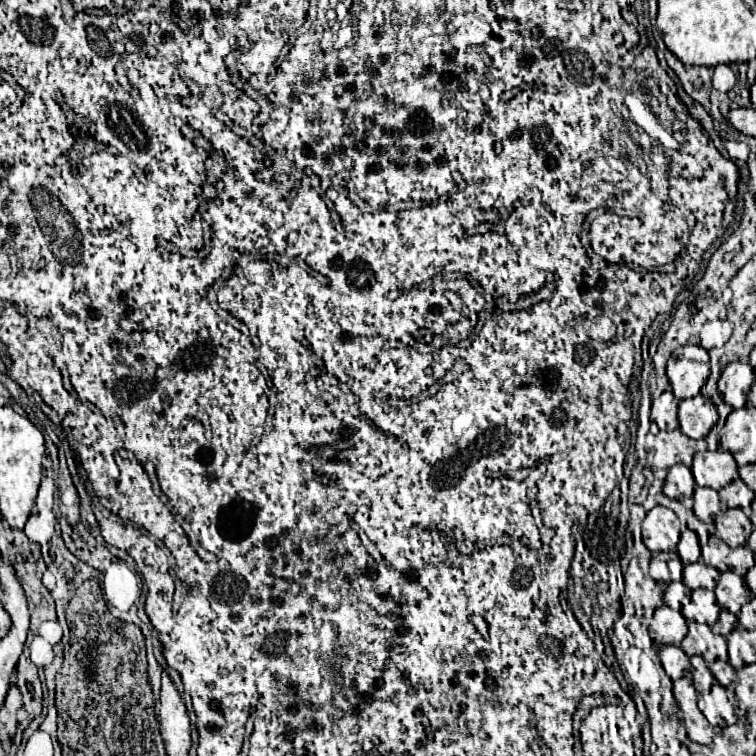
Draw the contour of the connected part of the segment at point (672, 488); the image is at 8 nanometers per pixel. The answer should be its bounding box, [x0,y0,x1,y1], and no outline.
[664,464,696,500]

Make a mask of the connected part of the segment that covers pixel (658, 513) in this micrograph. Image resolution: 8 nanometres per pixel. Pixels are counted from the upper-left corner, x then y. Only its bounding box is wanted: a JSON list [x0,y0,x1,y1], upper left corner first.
[642,506,680,552]

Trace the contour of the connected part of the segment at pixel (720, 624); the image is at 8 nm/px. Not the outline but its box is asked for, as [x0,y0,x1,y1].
[714,610,738,636]

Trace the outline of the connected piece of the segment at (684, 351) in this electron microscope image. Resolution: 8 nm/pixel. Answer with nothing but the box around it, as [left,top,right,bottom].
[666,346,710,400]

